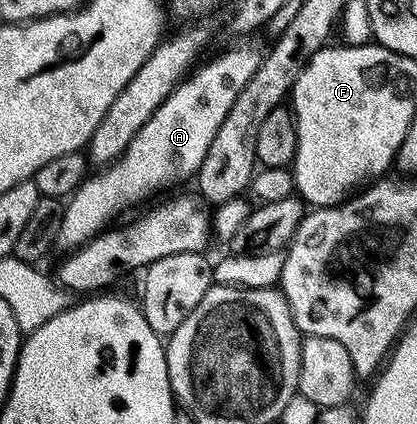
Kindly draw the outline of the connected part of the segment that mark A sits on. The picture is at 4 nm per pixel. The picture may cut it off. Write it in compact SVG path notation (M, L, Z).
M233 46L215 55L210 62L202 61L188 77L179 81L161 102L161 107L139 128L124 154L94 178L86 177L73 191L64 203L65 215L56 245L62 246L62 251L72 252L102 233L120 210L143 201L160 186L192 179L207 156L207 148L211 148L211 140L215 140L219 124L227 120L235 96L239 96L247 80L255 76L261 59L262 55L249 46Z

